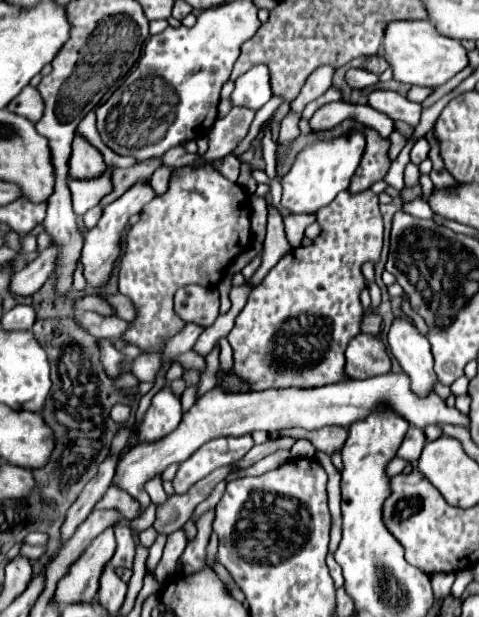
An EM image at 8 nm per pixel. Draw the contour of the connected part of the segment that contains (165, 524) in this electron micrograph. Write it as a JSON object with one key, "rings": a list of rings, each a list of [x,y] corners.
{"rings":[[[222,467],[222,469],[216,469],[214,473],[210,473],[208,477],[204,477],[202,481],[198,481],[188,493],[184,495],[174,495],[170,497],[164,505],[158,507],[156,511],[156,521],[154,521],[154,529],[158,533],[166,533],[170,535],[172,531],[180,529],[192,515],[194,507],[204,501],[212,489],[226,479],[226,475],[232,471],[232,467]]]}

